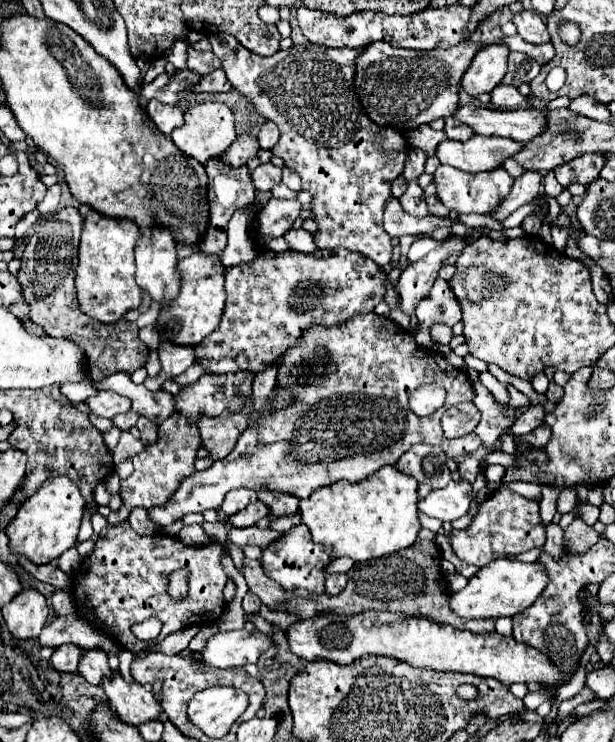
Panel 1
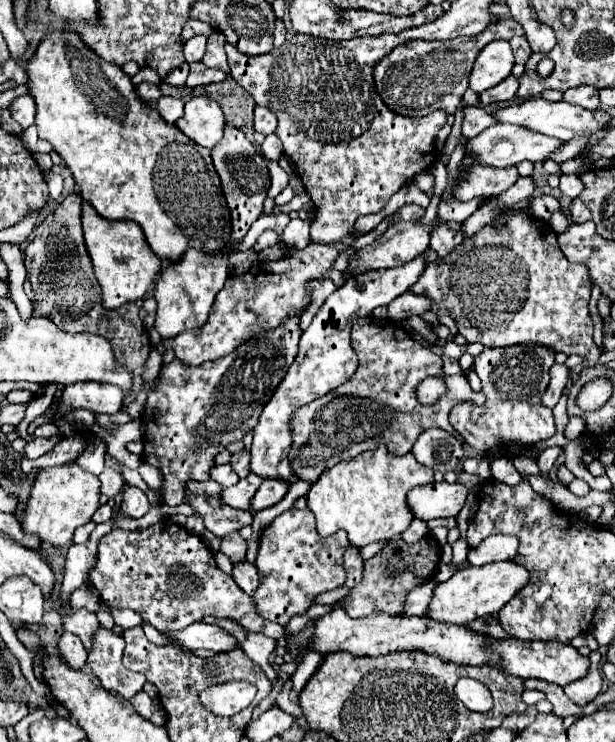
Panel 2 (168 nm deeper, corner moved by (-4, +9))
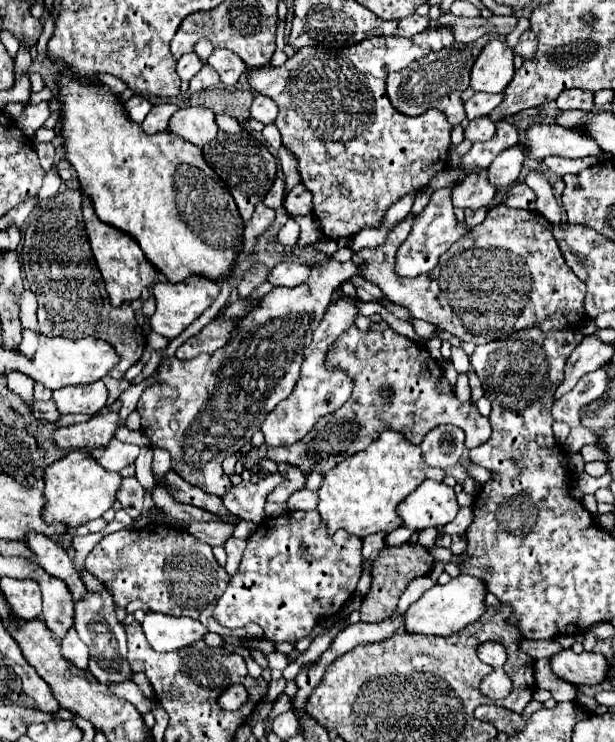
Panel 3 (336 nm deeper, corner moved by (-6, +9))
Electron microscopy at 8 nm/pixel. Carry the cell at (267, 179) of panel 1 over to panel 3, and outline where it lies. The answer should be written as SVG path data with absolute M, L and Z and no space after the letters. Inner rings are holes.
M276 178L274 180L274 184L272 184L272 188L270 188L270 192L266 194L266 198L262 200L268 208L280 208L282 206L282 200L284 200L284 182L280 180L280 178Z

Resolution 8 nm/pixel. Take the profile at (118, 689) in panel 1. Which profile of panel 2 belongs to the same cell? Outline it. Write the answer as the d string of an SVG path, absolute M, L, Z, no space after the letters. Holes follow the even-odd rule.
M100 628L94 638L92 652L88 654L88 666L108 692L128 700L142 692L146 676L132 672L122 664L122 650L124 638L112 634L112 630Z

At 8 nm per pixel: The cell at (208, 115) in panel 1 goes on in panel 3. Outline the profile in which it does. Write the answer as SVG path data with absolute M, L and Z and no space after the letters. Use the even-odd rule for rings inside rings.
M180 108L172 114L168 122L168 132L184 138L186 142L202 148L212 138L216 138L218 126L214 122L214 112L208 108Z

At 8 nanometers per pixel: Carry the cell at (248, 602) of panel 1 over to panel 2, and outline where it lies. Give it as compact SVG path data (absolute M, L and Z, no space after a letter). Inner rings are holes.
M250 562L236 564L234 572L232 572L232 578L250 596L254 596L254 592L258 590L258 572Z

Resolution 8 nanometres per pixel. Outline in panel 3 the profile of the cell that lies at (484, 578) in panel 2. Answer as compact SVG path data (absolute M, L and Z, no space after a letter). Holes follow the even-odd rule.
M456 576L448 584L434 584L426 590L404 614L404 624L408 634L422 634L422 636L452 636L466 628L468 624L476 622L480 614L484 614L484 584L472 576Z

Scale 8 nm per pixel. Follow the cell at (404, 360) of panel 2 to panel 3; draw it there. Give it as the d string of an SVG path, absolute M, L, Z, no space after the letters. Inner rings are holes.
M356 325L332 344L326 356L328 368L340 368L354 382L354 392L348 402L332 416L322 418L308 436L290 446L254 446L246 456L246 468L252 468L256 460L270 458L276 462L288 462L300 466L306 474L328 472L338 460L352 456L368 448L376 436L384 430L402 432L412 444L420 444L426 432L440 424L452 424L466 432L466 448L476 448L490 438L490 422L480 416L474 402L462 404L452 392L448 380L442 376L442 368L432 364L432 356L424 344L412 342L406 336L386 328L380 331L361 331ZM382 386L392 388L390 398L382 398Z

